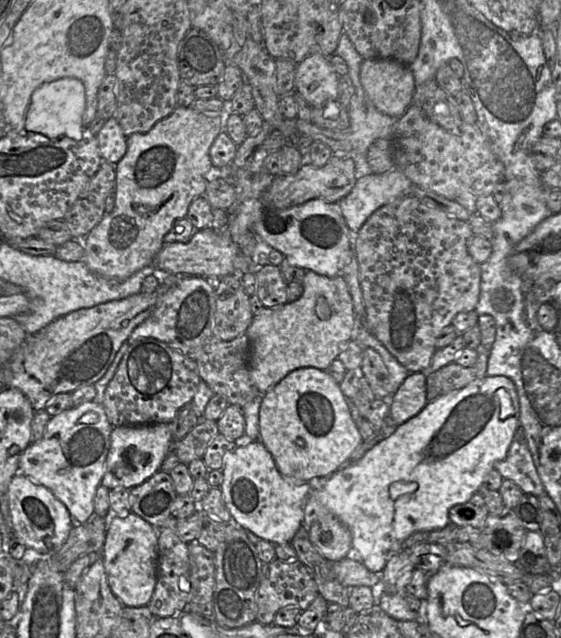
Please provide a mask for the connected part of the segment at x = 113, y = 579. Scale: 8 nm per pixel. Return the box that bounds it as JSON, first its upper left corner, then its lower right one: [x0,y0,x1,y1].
[102,513,158,607]

